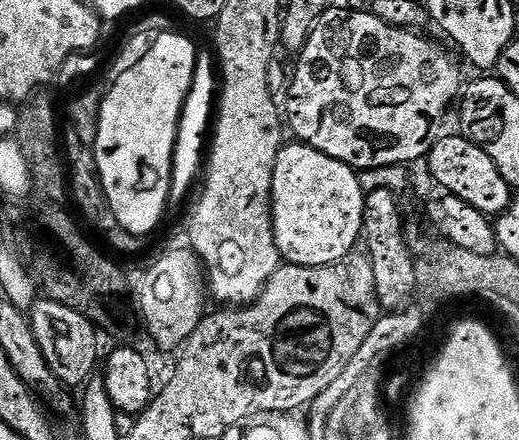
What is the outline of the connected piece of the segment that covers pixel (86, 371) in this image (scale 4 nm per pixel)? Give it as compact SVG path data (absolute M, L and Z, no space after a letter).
M46 299L40 300L29 316L33 331L37 335L37 343L56 379L67 387L86 386L96 376L95 364L99 361L100 334L94 323L69 307Z

